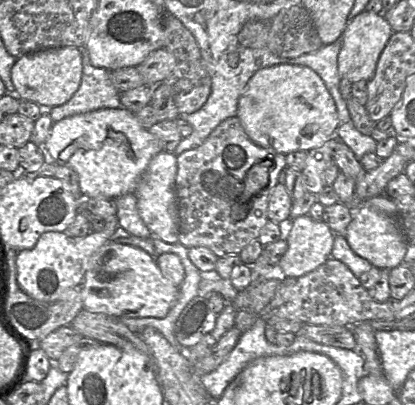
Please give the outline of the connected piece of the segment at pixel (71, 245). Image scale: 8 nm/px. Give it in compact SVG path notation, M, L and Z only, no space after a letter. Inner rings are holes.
M118 218L105 219L102 231L90 232L85 237L72 237L65 231L48 231L43 233L31 249L19 251L16 257L18 285L32 298L43 302L54 302L60 295L76 286L82 286L83 279L91 256L118 227Z

